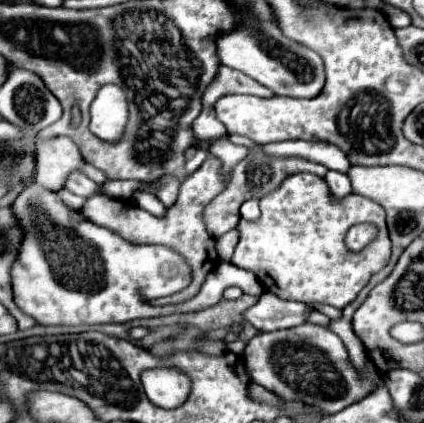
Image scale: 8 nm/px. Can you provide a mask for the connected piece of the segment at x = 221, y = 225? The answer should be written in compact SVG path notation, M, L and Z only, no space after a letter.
M250 156L250 158L244 158L242 162L238 162L238 166L234 168L232 172L232 180L230 180L230 186L218 194L208 206L206 206L206 212L204 212L204 220L206 220L206 228L208 232L218 238L222 234L226 234L228 230L232 230L236 224L238 224L238 210L242 206L242 202L250 200L250 198L262 198L266 196L268 192L276 190L280 180L290 176L290 174L296 174L296 172L316 172L316 162L308 162L308 160L302 160L302 158L270 158L270 156Z

